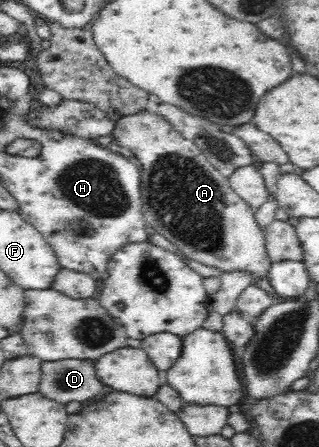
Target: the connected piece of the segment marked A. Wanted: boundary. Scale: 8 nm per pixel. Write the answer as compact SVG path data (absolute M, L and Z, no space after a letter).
M146 109L133 115L124 115L113 121L112 135L119 147L131 151L140 166L140 200L145 223L167 237L184 254L207 266L217 266L224 272L249 268L257 278L265 277L269 265L262 230L254 220L254 210L231 189L228 178L221 175L205 157L197 144L184 139L164 118Z

